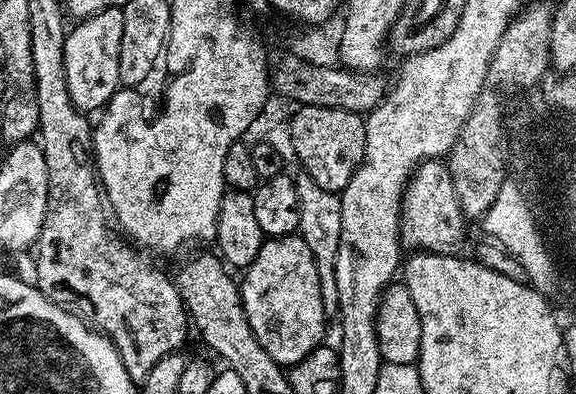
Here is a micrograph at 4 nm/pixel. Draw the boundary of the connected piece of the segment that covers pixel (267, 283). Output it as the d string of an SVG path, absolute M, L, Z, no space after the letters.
M301 236L266 238L260 248L260 256L256 256L256 260L252 260L252 264L247 266L241 275L240 293L246 319L256 340L260 340L260 348L264 348L264 352L268 352L268 356L272 356L272 360L276 360L279 366L283 368L296 366L300 360L304 360L304 356L308 356L316 347L323 345L322 333L326 330L328 315L322 303L314 257Z

